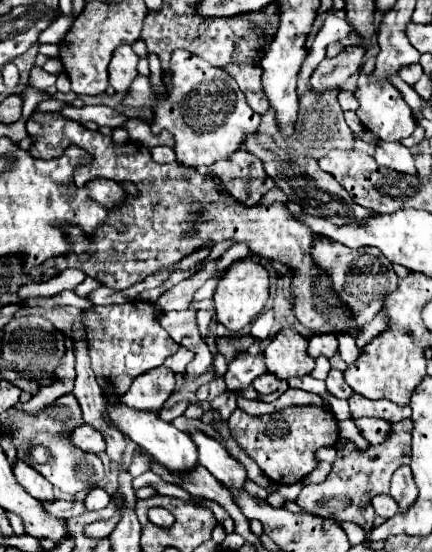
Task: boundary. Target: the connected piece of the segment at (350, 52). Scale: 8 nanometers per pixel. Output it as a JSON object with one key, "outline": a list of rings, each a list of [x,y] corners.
{"outline":[[[349,45],[343,53],[333,59],[323,59],[315,73],[311,75],[311,85],[317,93],[323,93],[325,87],[339,87],[347,77],[359,71],[361,59],[367,49],[363,45]]]}

